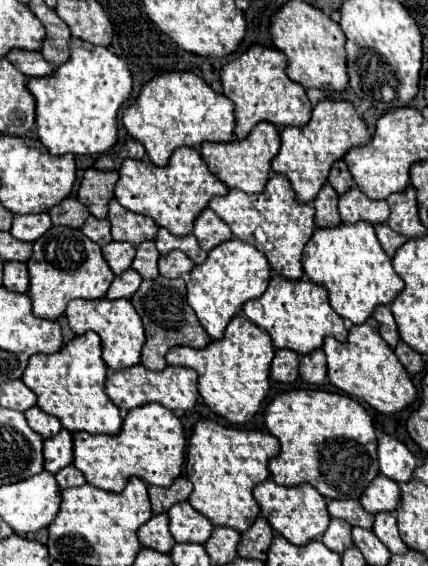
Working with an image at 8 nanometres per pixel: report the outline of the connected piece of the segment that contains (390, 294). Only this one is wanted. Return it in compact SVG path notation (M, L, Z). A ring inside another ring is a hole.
M357 222L357 224L341 224L333 230L321 230L317 228L313 238L307 242L305 250L303 250L303 270L309 276L309 280L313 284L319 284L323 288L327 288L329 294L329 304L331 308L351 320L353 324L363 324L377 306L381 304L391 304L403 290L403 280L395 274L393 266L391 266L391 258L385 254L385 250L381 248L373 226L369 226L367 222Z

